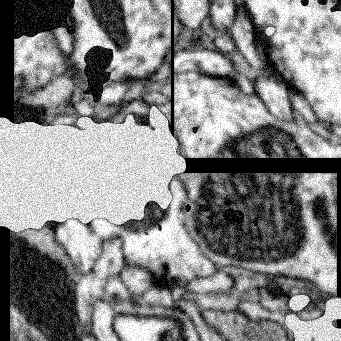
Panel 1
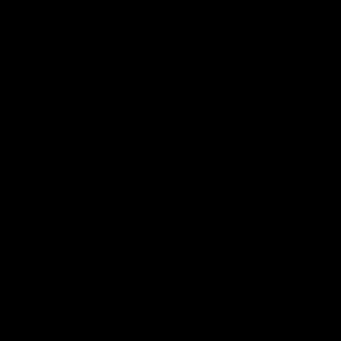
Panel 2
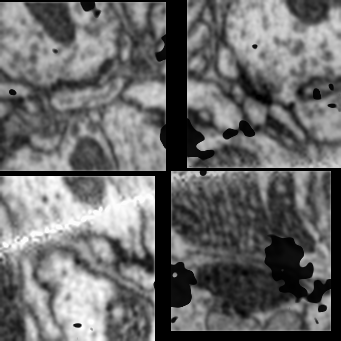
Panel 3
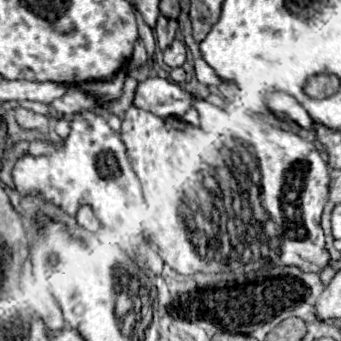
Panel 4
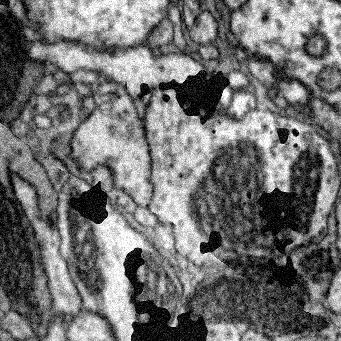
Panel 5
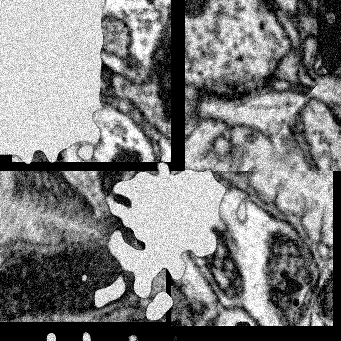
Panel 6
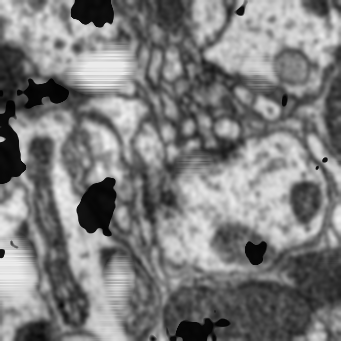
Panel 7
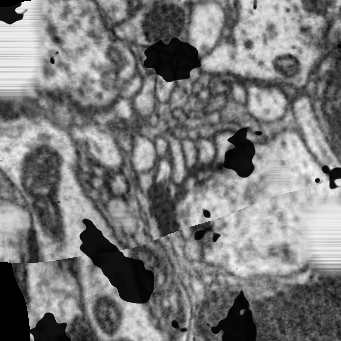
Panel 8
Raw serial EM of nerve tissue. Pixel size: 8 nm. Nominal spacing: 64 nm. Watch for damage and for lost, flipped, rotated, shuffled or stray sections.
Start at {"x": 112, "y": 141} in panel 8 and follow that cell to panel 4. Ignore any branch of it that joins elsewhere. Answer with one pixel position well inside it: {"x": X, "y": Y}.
{"x": 94, "y": 168}

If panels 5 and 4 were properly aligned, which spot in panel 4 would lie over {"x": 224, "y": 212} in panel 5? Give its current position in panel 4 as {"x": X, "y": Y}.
{"x": 219, "y": 220}

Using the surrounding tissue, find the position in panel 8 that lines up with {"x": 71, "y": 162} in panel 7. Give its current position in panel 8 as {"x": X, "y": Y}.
{"x": 76, "y": 177}

